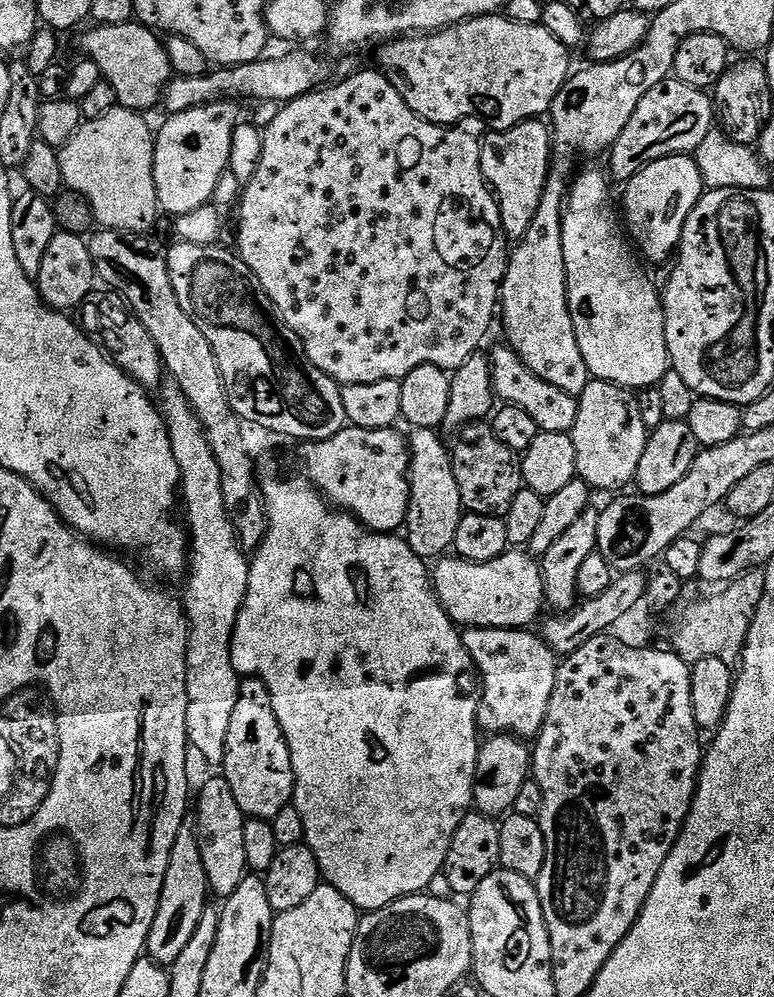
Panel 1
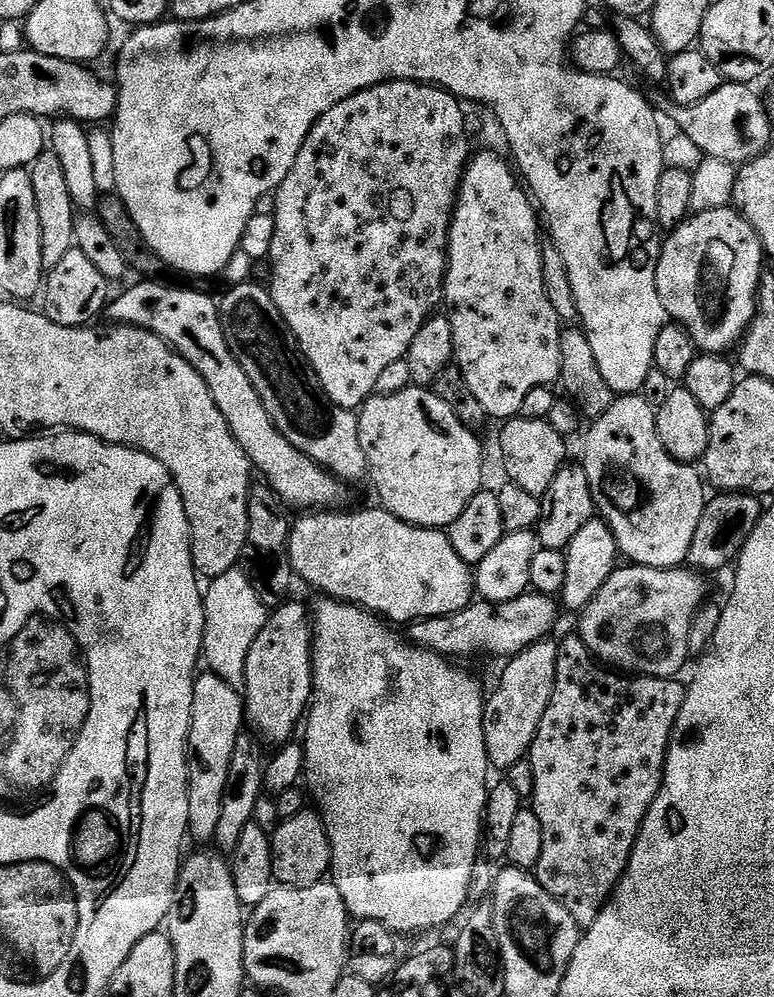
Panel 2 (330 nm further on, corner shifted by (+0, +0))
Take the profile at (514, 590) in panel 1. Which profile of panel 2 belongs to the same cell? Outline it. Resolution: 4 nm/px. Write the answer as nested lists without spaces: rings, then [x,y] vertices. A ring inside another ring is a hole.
[[[379,506],[364,508],[361,512],[348,511],[316,510],[301,515],[304,517],[296,525],[291,525],[286,551],[289,565],[299,579],[301,576],[310,587],[321,588],[325,597],[342,604],[355,605],[393,625],[408,626],[418,620],[452,616],[473,603],[473,569],[462,562],[462,558],[458,558],[454,546],[448,540],[447,531],[416,528]]]

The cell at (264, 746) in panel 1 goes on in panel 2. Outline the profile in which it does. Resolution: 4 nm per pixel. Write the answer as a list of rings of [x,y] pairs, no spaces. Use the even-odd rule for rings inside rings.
[[[284,602],[258,630],[250,654],[246,654],[246,678],[242,689],[244,719],[261,741],[279,746],[293,739],[296,723],[305,719],[312,703],[312,621],[306,603]]]

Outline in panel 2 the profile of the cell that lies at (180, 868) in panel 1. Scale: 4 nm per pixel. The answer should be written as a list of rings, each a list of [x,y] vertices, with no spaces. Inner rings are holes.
[[[210,671],[197,675],[192,695],[192,721],[188,731],[190,763],[188,766],[188,831],[191,839],[215,841],[218,818],[222,815],[222,798],[230,774],[230,758],[236,739],[245,727],[244,702],[241,693]]]

